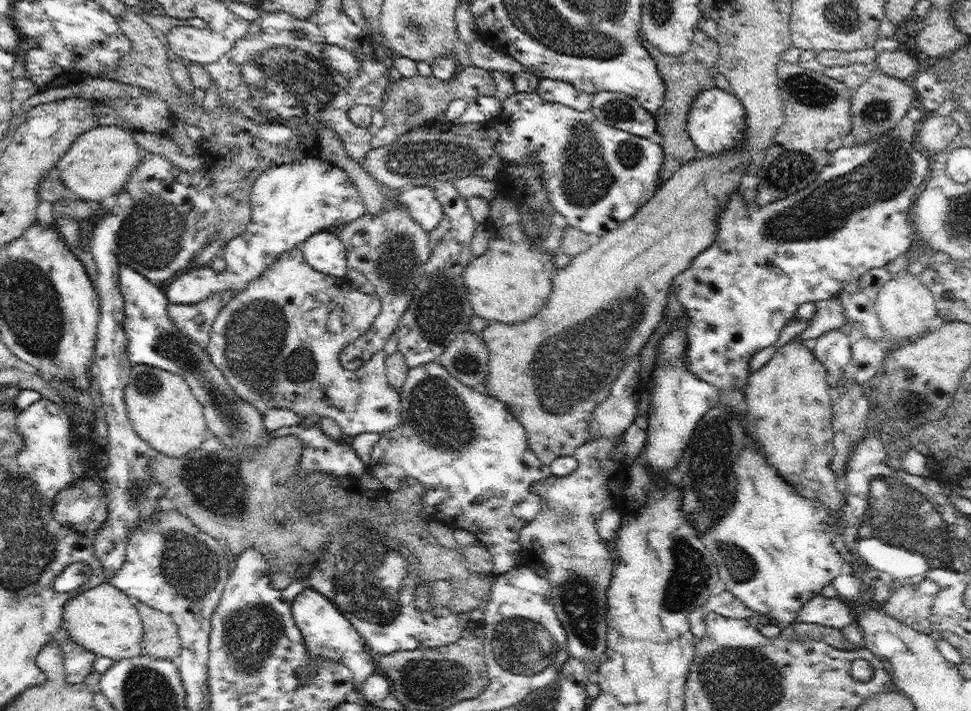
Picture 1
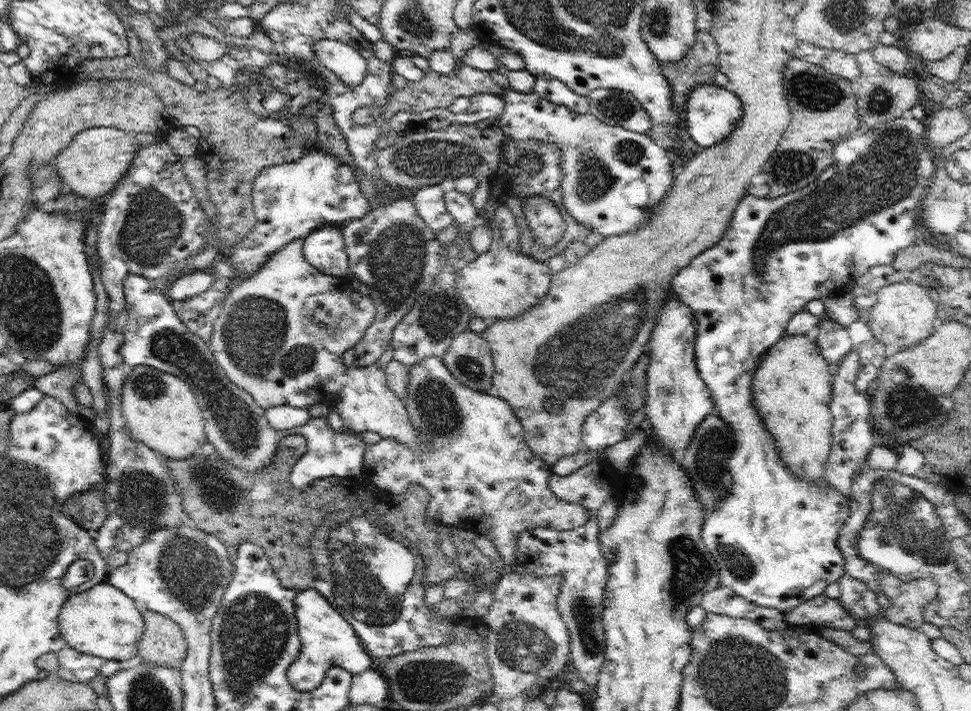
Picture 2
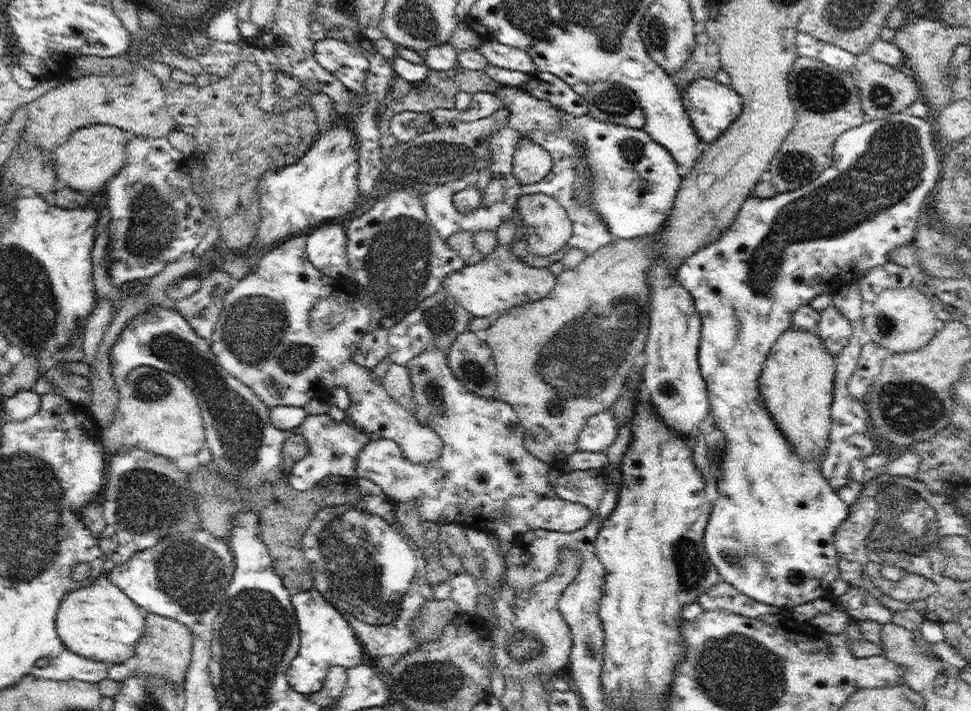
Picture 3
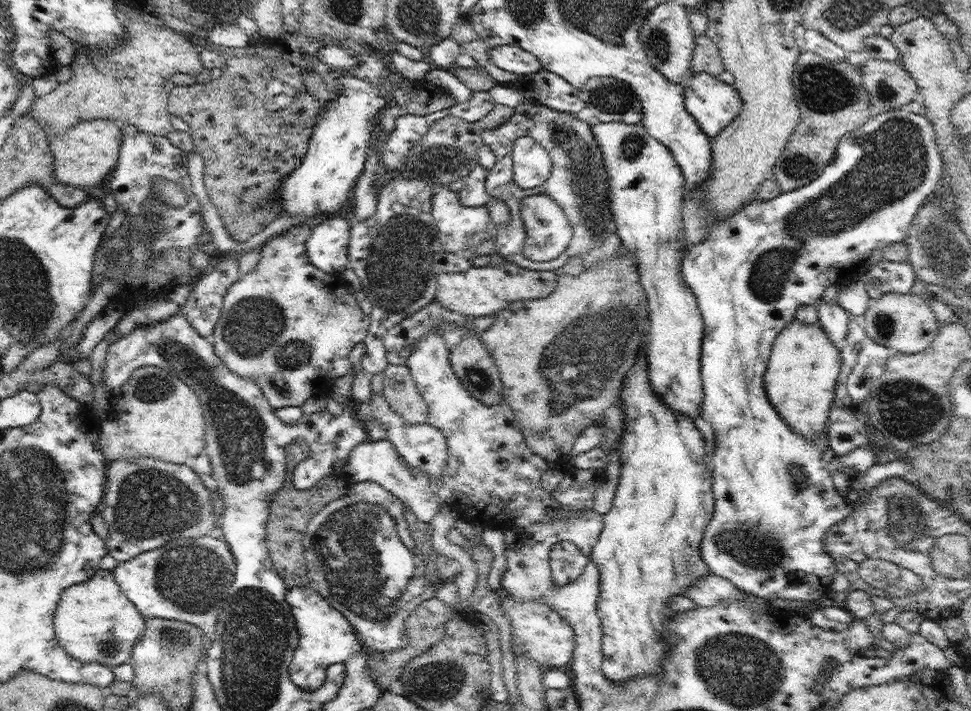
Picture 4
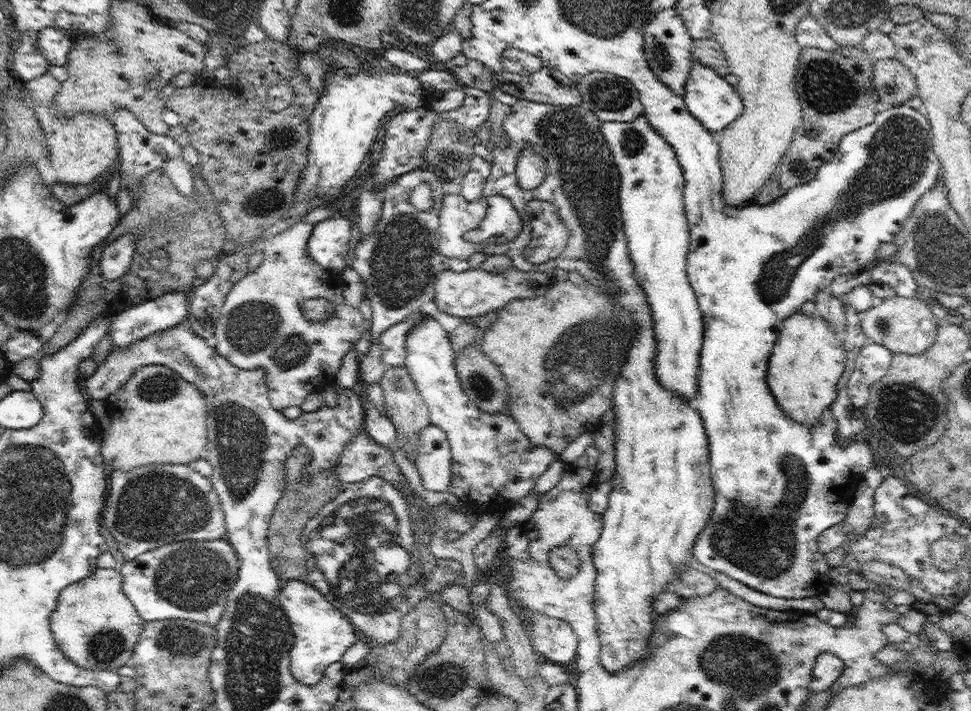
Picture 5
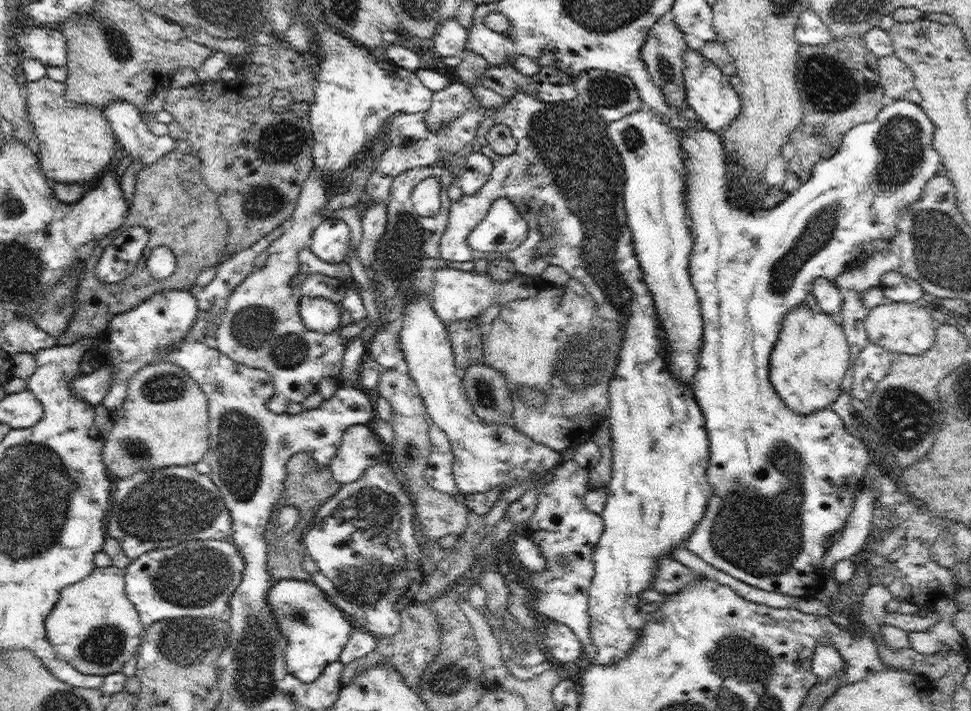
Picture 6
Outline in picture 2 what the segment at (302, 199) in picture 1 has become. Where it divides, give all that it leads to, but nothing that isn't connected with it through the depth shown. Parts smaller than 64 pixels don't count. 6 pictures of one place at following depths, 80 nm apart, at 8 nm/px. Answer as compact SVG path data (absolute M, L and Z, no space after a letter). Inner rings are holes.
M322 148L305 154L298 161L263 168L253 182L252 208L256 216L254 229L242 243L230 248L229 263L236 272L231 283L246 280L260 271L271 253L286 244L305 239L326 227L342 228L372 210L353 168ZM200 270L186 271L171 280L166 293L172 302L190 300L210 288L216 280L210 270L204 272Z

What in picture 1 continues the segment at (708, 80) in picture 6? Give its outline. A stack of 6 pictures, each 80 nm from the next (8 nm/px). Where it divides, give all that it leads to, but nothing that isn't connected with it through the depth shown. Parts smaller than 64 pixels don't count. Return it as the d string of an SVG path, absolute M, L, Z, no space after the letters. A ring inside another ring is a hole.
M716 86L703 90L696 95L687 118L687 131L700 155L718 157L726 151L743 147L747 130L746 113L736 95Z

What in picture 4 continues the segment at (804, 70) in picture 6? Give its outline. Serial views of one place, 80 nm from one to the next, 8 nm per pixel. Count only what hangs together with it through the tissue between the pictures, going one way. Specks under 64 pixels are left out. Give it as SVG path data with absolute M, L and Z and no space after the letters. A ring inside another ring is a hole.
M813 52L802 53L797 59L797 66L791 77L800 122L773 168L773 179L782 192L792 191L816 180L822 169L834 160L842 135L862 128L872 116L861 67L862 65L852 64L848 58L834 62Z

